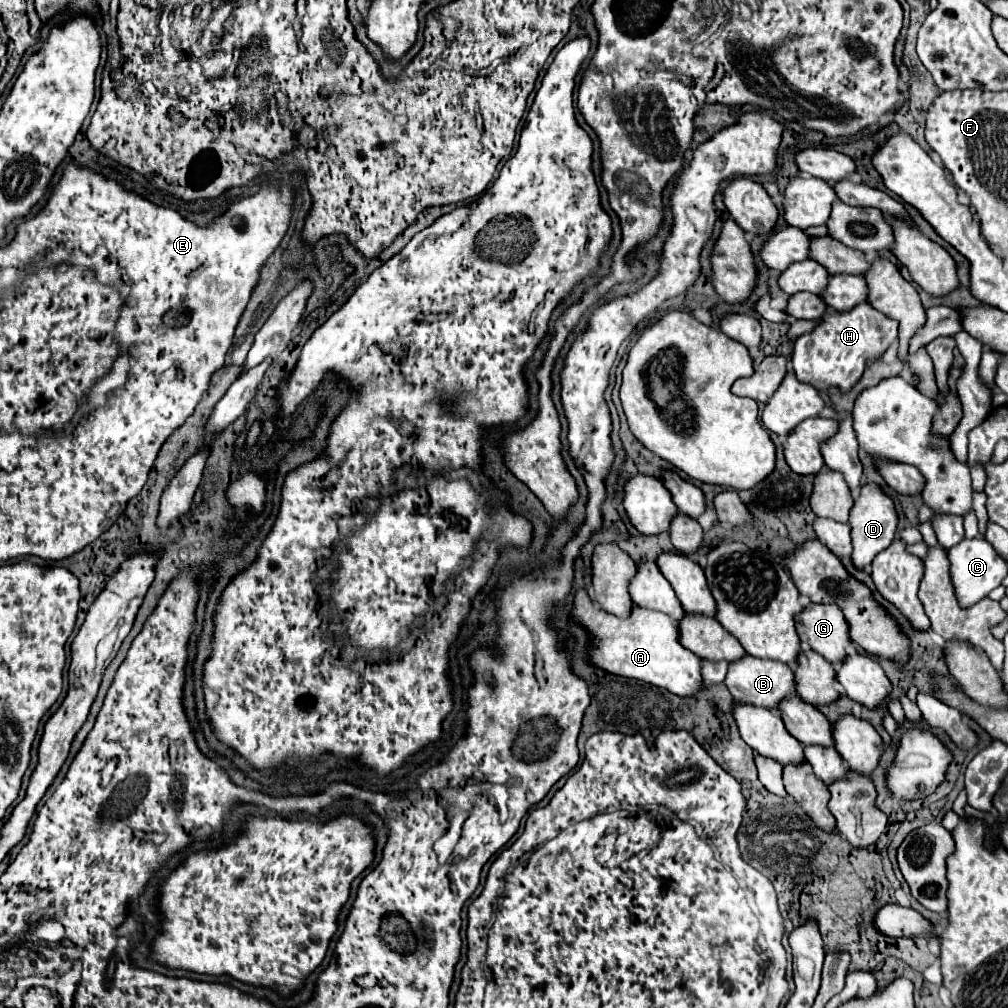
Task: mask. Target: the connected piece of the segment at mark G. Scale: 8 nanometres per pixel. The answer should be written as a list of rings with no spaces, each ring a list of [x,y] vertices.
[[[812,603],[796,615],[796,631],[802,643],[820,653],[832,665],[840,665],[852,645],[848,623],[842,611],[834,605]]]

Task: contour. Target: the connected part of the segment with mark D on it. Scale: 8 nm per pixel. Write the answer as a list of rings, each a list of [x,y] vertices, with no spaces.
[[[874,483],[864,485],[860,491],[860,497],[854,501],[854,507],[850,511],[852,565],[858,571],[864,571],[872,563],[872,559],[894,541],[896,523],[898,523],[898,517],[896,517],[896,509],[894,509],[892,499],[888,495],[884,495],[884,491],[878,485],[874,485]]]

